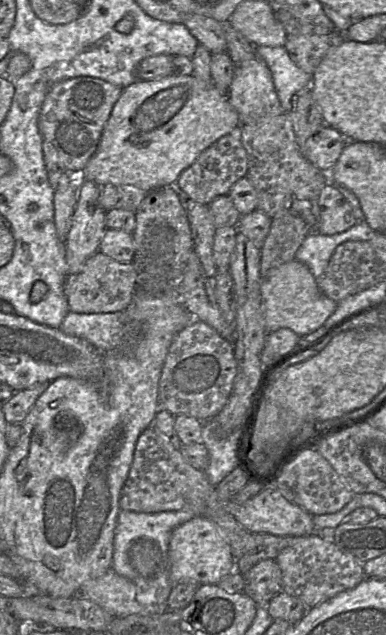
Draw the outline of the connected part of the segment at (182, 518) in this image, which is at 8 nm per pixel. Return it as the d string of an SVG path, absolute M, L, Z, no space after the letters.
M120 510L114 538L112 569L118 575L131 580L137 587L137 599L153 613L167 611L167 600L175 583L170 577L169 542L173 530L193 519L196 514L188 510L140 513Z

